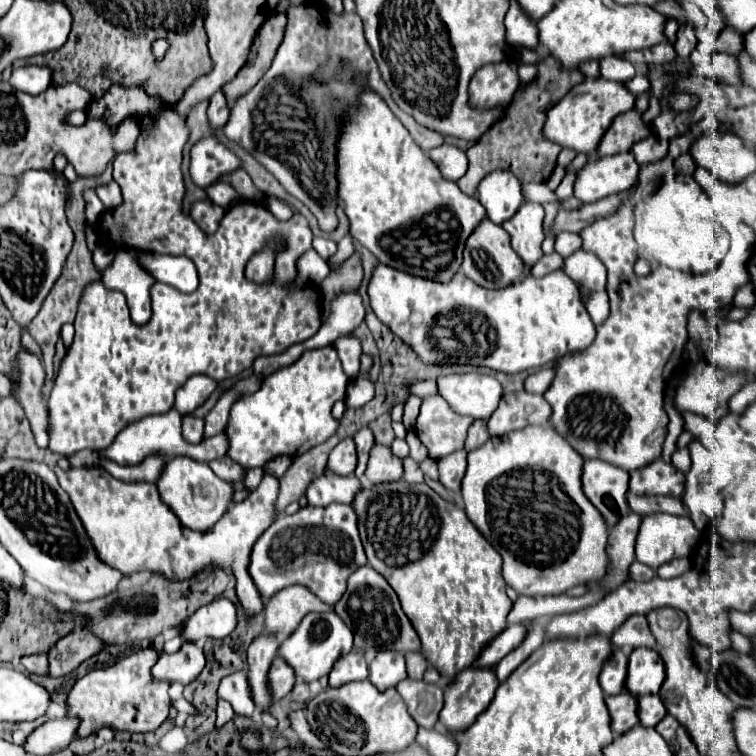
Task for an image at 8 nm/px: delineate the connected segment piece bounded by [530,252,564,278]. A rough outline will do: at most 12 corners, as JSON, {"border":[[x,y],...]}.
{"border":[[552,252],[532,266],[532,276],[542,276],[560,270],[564,258]]}

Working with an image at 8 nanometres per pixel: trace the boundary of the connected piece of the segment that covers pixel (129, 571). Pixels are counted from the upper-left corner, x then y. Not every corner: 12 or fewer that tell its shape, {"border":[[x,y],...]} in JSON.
{"border":[[54,466],[104,564],[178,582],[220,568],[262,612],[252,546],[278,478],[192,532],[156,484]]}

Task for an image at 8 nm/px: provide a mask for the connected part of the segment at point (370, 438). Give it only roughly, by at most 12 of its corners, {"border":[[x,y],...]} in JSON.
{"border":[[370,428],[354,434],[358,450],[356,476],[362,478],[370,458],[370,450],[376,444]]}

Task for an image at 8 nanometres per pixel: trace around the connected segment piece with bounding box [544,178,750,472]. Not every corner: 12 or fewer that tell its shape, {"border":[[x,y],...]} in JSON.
{"border":[[642,184],[580,232],[608,268],[610,316],[544,392],[570,446],[628,472],[662,460],[664,382],[692,310],[750,282],[636,276]]}

